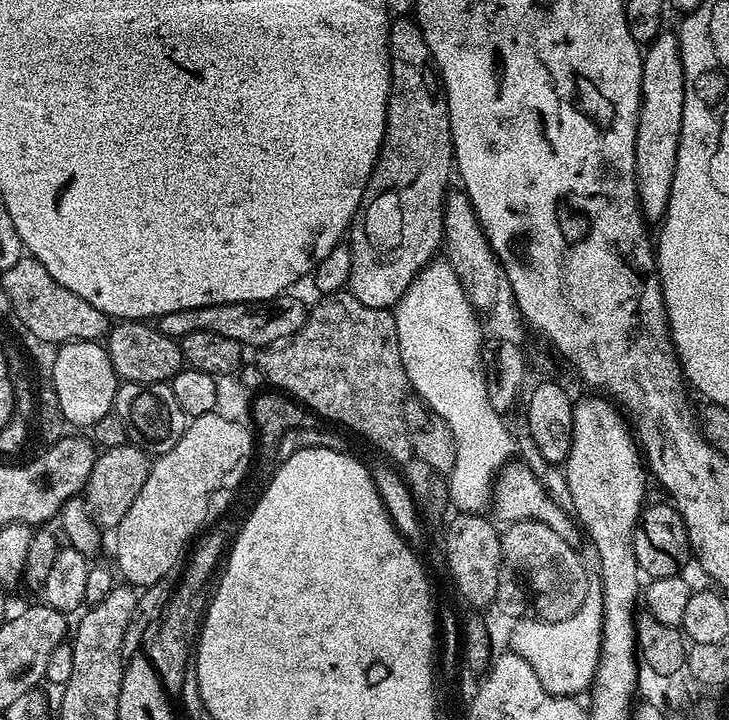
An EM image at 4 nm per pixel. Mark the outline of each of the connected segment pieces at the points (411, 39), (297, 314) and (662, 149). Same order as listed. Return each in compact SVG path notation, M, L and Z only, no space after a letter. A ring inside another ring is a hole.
M393 19L388 25L388 49L390 50L390 94L384 141L380 157L372 168L372 177L364 191L364 197L352 227L346 233L347 243L352 249L350 278L347 291L362 306L395 309L398 301L416 280L417 274L437 259L444 242L444 198L450 191L448 179L454 176L454 153L452 131L448 117L448 99L444 84L432 61L430 46L422 38L422 30L415 19Z
M281 294L273 300L211 304L190 310L178 310L159 317L158 327L162 334L173 338L194 334L198 330L217 332L226 338L234 338L234 342L238 342L245 349L263 350L282 338L290 338L304 325L305 315L306 304L304 308L303 302L295 300L292 294Z
M661 31L643 53L642 92L634 154L636 193L640 199L640 211L648 222L663 221L668 212L670 186L674 186L674 166L678 162L678 142L682 134L682 110L686 98L680 38L675 31L668 31Z

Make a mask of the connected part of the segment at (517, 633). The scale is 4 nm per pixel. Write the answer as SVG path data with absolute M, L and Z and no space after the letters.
M592 578L588 582L586 602L582 602L582 606L578 606L570 618L553 624L535 618L513 623L511 651L530 662L546 692L555 696L579 697L579 692L587 693L591 689L592 680L596 677L603 617L602 586L599 579Z

